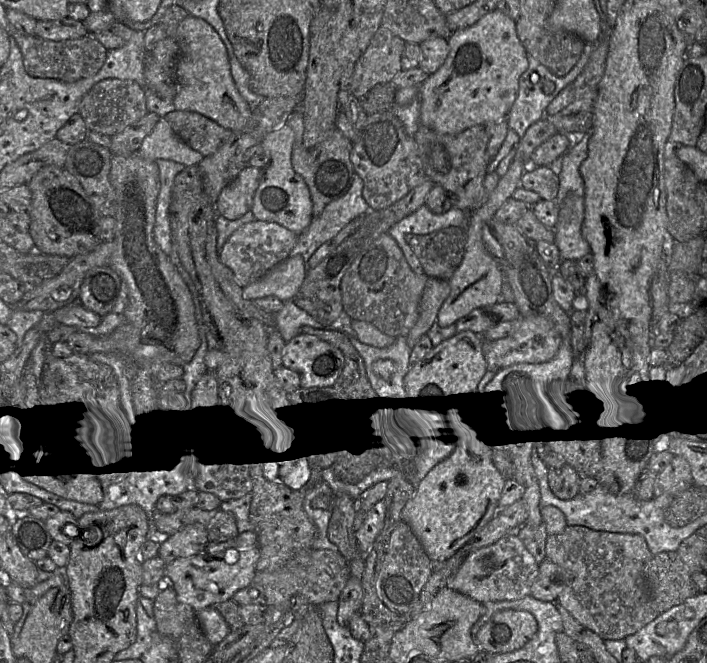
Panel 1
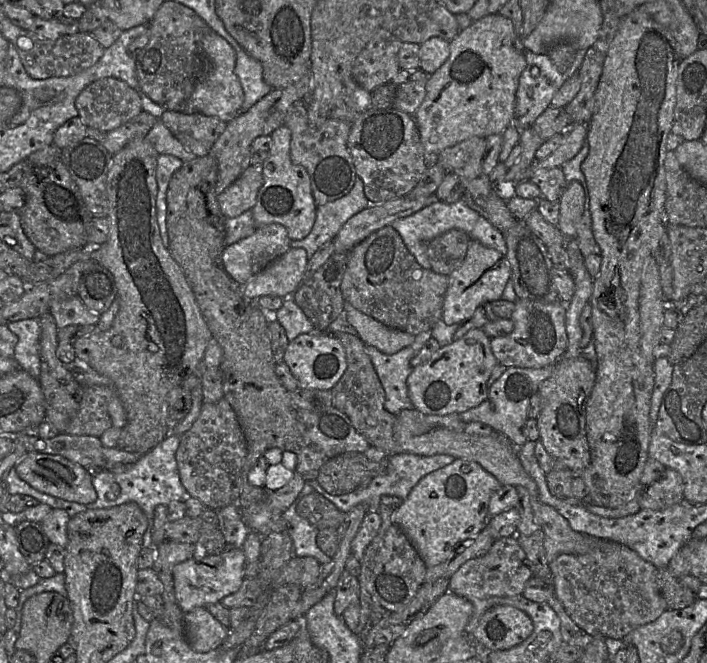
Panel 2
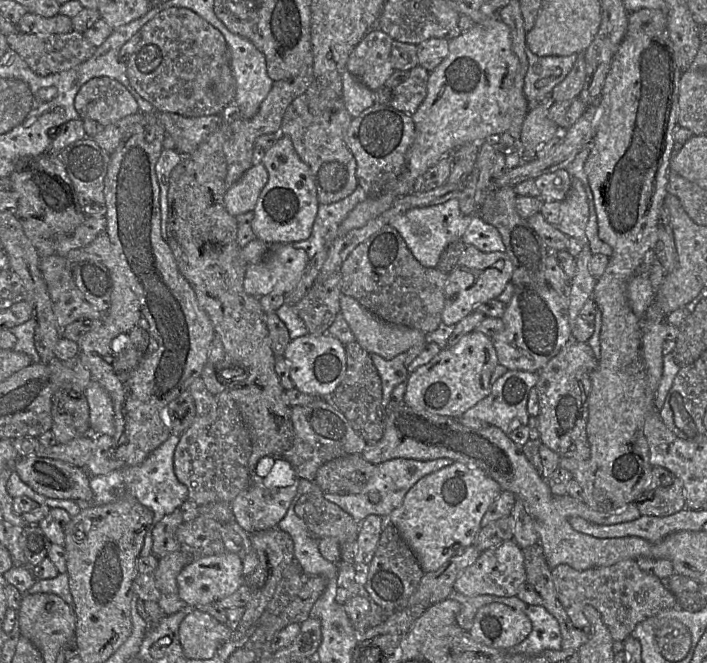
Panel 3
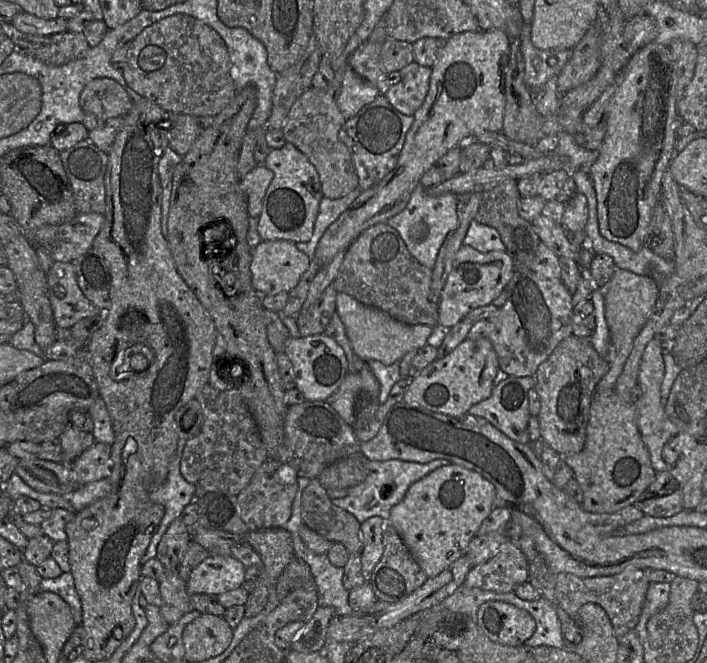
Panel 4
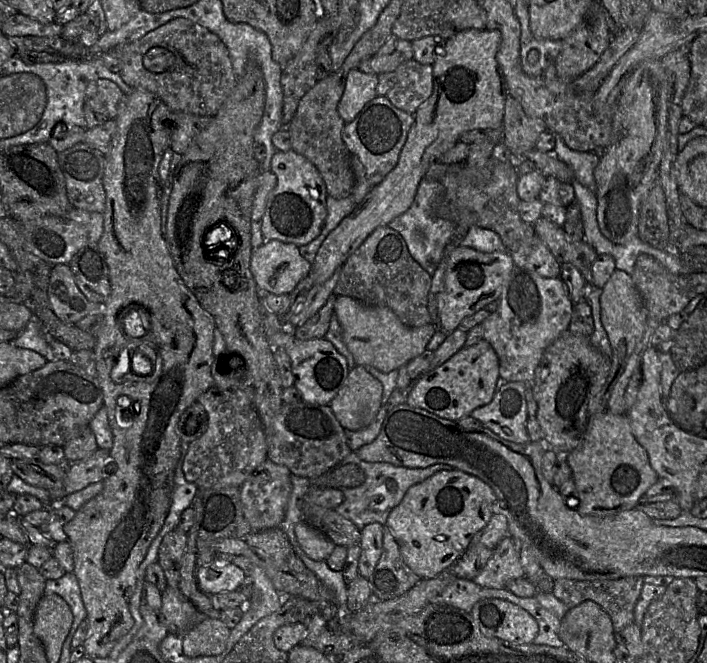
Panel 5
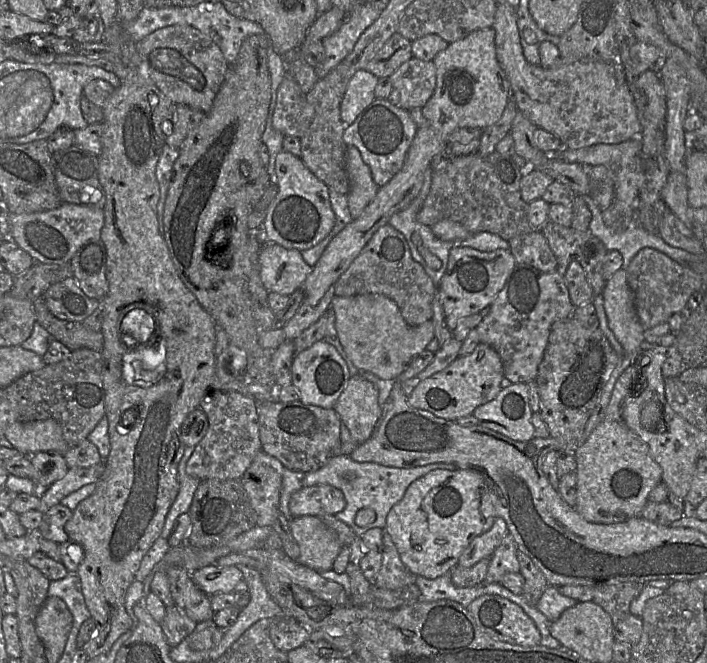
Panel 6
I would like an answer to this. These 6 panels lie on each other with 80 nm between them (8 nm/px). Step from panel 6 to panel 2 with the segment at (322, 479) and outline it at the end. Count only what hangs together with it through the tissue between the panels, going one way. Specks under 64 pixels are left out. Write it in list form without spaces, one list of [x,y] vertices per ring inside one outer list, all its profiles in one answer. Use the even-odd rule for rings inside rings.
[[[399,453],[387,458],[387,469],[384,474],[373,478],[366,486],[360,487],[351,493],[343,495],[331,495],[326,492],[317,480],[306,481],[317,493],[334,504],[343,513],[349,512],[355,506],[362,504],[367,513],[378,512],[380,499],[384,495],[395,496],[401,501],[405,500],[413,487],[427,474],[451,464],[455,458],[446,454],[433,456],[420,456],[411,453]]]

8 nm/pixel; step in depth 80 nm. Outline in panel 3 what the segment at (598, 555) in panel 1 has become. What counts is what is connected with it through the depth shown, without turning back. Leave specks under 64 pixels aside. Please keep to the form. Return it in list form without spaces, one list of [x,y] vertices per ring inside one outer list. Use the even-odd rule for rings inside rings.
[[[634,559],[583,571],[575,570],[567,564],[560,564],[551,569],[551,576],[557,598],[572,624],[588,636],[590,623],[583,613],[586,605],[591,605],[599,611],[614,641],[623,641],[638,623],[662,610],[677,606],[675,595],[662,580],[641,570]]]

